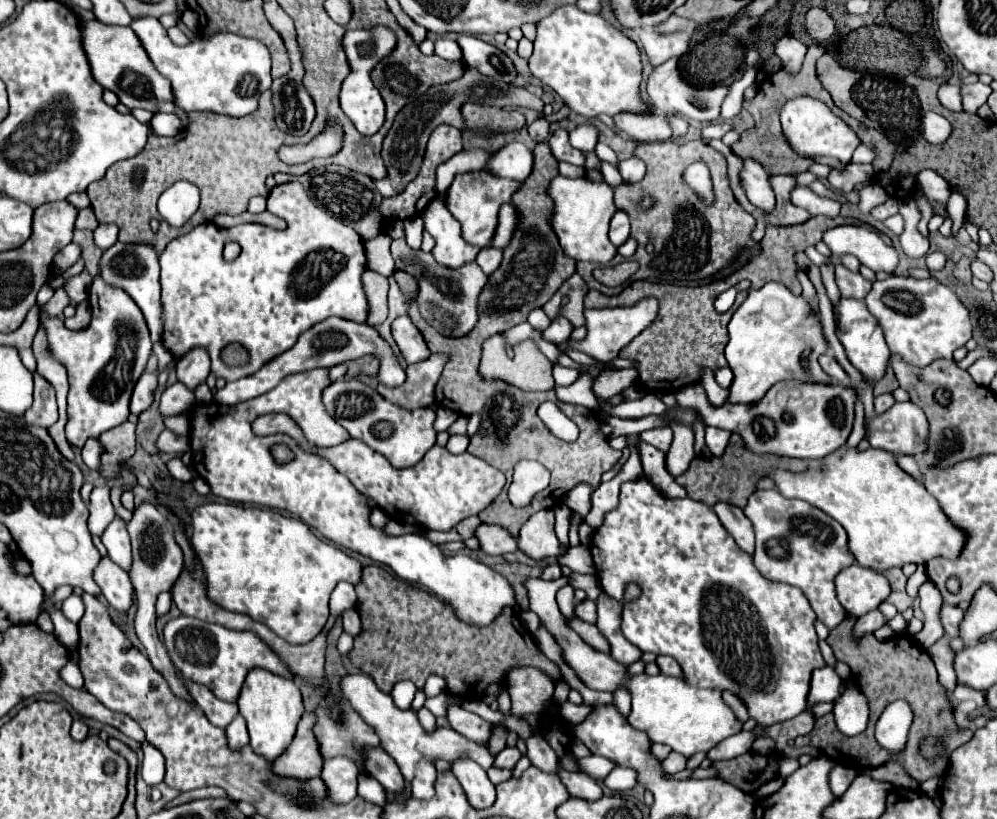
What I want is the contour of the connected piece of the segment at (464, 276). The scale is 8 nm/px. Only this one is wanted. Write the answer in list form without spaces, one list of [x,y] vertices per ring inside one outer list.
[[[392,239],[392,257],[398,265],[398,269],[410,273],[412,277],[418,277],[420,281],[420,293],[418,293],[418,307],[422,317],[442,335],[446,337],[464,337],[470,327],[478,321],[476,311],[476,299],[486,285],[488,277],[482,273],[482,269],[476,265],[476,261],[470,261],[458,269],[442,267],[432,253],[414,251],[406,245],[404,239]]]

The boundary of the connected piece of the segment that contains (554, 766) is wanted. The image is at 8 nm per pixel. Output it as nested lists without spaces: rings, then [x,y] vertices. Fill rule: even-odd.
[[[530,735],[526,739],[526,747],[528,747],[526,755],[534,767],[538,767],[542,771],[552,771],[552,773],[558,771],[558,755],[554,753],[554,749],[548,745],[548,741],[544,737]]]

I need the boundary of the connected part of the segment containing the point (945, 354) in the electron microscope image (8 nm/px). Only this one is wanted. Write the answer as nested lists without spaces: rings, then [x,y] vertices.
[[[890,277],[886,281],[876,281],[866,295],[866,305],[878,319],[890,351],[900,353],[904,361],[918,367],[924,367],[934,359],[950,359],[952,353],[972,337],[970,313],[958,297],[934,277]]]

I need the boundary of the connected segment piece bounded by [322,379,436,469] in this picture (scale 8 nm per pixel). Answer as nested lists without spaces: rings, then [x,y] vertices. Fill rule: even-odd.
[[[338,379],[324,389],[322,395],[326,411],[356,439],[364,441],[374,451],[382,453],[394,467],[404,469],[416,465],[424,453],[436,443],[434,419],[436,411],[432,405],[420,409],[404,409],[384,399],[376,389],[358,379]],[[378,425],[384,425],[378,429]]]

